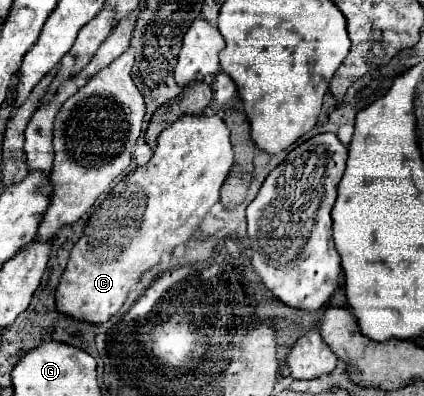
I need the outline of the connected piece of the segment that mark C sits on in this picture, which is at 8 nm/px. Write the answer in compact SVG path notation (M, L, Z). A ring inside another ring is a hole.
M184 116L176 120L158 136L158 146L146 166L136 168L130 176L114 184L112 192L90 214L82 238L70 252L68 266L56 288L56 310L74 320L104 324L124 304L130 286L134 286L144 272L156 266L162 254L172 254L176 246L190 240L198 230L206 212L220 200L220 186L224 184L234 162L230 132L220 116Z

